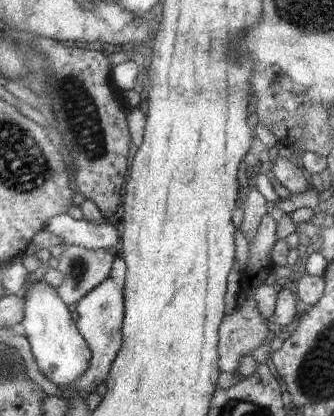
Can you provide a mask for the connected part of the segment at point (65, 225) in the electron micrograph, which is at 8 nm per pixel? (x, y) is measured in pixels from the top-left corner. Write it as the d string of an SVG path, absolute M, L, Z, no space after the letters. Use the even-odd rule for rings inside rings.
M70 214L52 217L42 223L42 232L48 231L62 239L64 245L76 245L90 251L114 247L121 239L122 227L108 225L106 220L75 220Z

